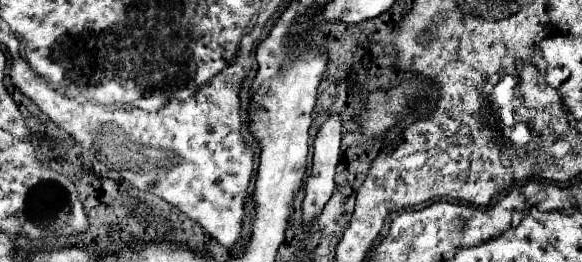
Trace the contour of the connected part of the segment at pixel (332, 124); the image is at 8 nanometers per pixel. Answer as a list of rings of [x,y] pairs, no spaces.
[[[331,114],[321,126],[315,138],[313,168],[311,176],[305,182],[305,200],[303,200],[303,224],[311,224],[329,202],[335,182],[335,168],[339,164],[339,142],[341,142],[341,120]]]

